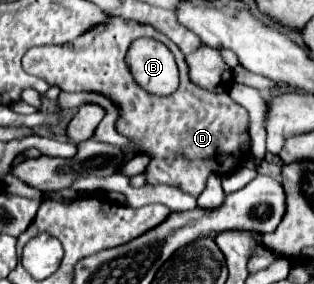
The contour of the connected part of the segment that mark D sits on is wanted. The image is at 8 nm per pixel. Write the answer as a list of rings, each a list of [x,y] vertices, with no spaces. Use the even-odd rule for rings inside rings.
[[[108,16],[106,22],[92,26],[68,44],[30,48],[22,58],[22,68],[28,74],[46,80],[50,86],[58,86],[62,92],[98,92],[110,98],[118,106],[118,134],[136,142],[138,154],[150,156],[150,164],[144,170],[148,186],[168,184],[198,198],[206,188],[210,174],[226,176],[250,154],[252,140],[248,134],[250,118],[246,108],[232,102],[226,92],[214,94],[190,82],[180,48],[152,26]],[[142,36],[166,44],[174,54],[180,72],[180,86],[174,94],[162,98],[146,94],[130,78],[124,54],[130,42]]]

